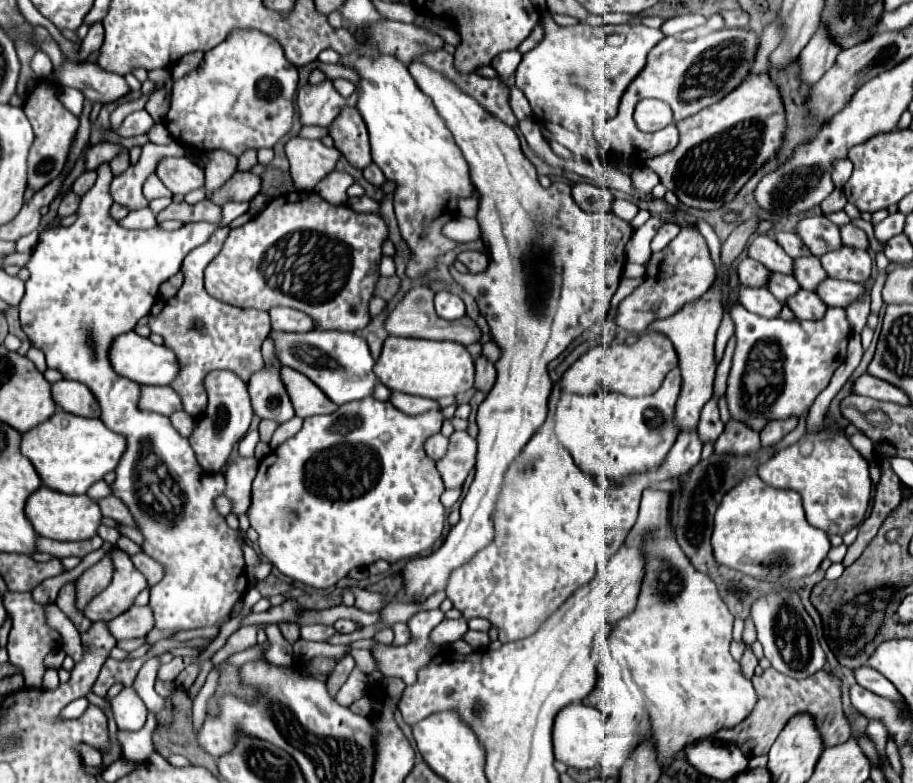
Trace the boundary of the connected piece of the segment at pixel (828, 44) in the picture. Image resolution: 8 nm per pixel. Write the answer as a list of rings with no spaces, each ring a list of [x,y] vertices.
[[[820,25],[820,29],[812,35],[810,43],[802,49],[798,57],[800,59],[798,77],[806,83],[816,83],[834,65],[840,51],[842,49],[838,49],[838,45],[830,41],[830,31],[826,29],[826,25]]]

